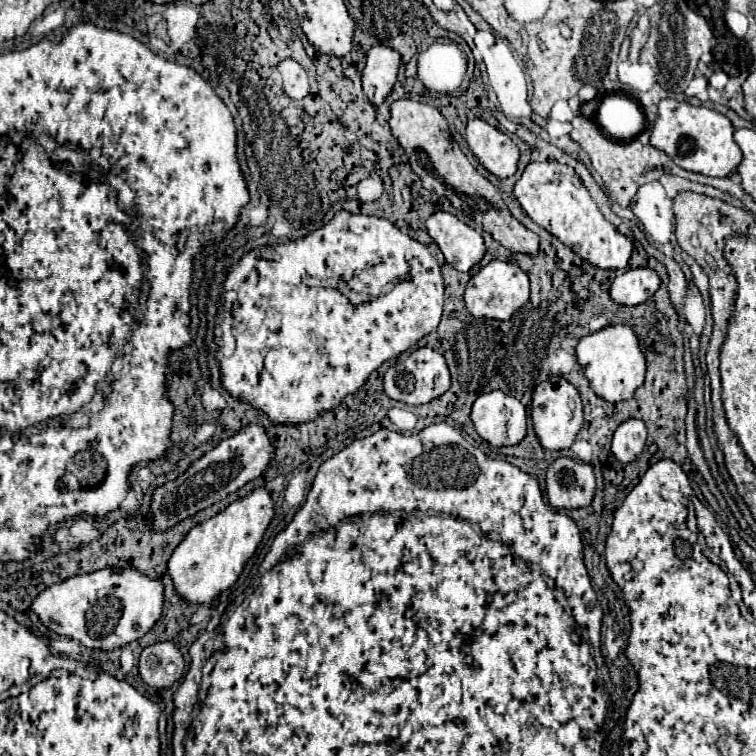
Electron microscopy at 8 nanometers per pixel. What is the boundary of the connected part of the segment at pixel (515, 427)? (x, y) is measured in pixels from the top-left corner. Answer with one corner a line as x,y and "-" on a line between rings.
503,391
479,395
473,403
471,421
475,431
495,447
519,445
527,433
525,405

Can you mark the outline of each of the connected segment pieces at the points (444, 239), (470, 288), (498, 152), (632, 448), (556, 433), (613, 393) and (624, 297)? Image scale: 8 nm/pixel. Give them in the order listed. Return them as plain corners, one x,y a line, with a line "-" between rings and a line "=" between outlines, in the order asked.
433,213
427,219
427,231
443,251
445,261
455,269
471,269
485,255
483,237
451,213
=
491,261
471,277
465,289
465,307
473,317
487,317
509,321
511,315
529,301
529,277
515,265
505,261
=
473,119
467,123
465,139
477,161
497,175
499,179
513,177
519,163
519,149
509,135
501,133
497,127
483,119
=
627,419
617,427
613,433
613,443
611,451
617,461
621,463
631,463
639,457
647,443
647,427
639,419
=
557,375
537,385
533,391
533,401
531,401
531,421
545,449
553,449
553,451
569,449
571,443
575,441
575,435
579,433
583,425
583,405
581,405
577,389
565,377
557,377
=
609,325
597,333
581,337
577,343
577,361
589,379
591,389
609,403
631,399
645,379
645,359
639,349
639,339
629,325
=
639,267
617,275
611,283
611,299
619,305
641,305
659,289
659,275
653,269

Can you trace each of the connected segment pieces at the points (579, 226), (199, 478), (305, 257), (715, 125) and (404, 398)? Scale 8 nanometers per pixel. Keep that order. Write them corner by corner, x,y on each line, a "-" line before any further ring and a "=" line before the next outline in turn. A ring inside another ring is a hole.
557,161
529,163
521,179
515,183
513,195
521,203
523,211
537,225
545,227
565,247
573,249
579,257
583,257
591,265
601,269
621,269
627,265
633,251
633,239
621,235
615,229
615,225
601,215
599,207
595,205
589,191
585,189
585,185
571,167
=
249,423
243,429
239,429
233,437
223,439
213,451
205,453
199,461
195,461
181,477
155,489
151,511
149,511
153,517
155,531
165,531
175,523
183,521
185,517
195,515
197,511
241,489
245,483
253,481
267,469
273,455
275,455
275,445
271,443
267,431
257,423
=
341,211
341,213
337,213
337,215
335,215
335,217
333,217
333,221
329,221
329,225
325,225
325,227
321,227
321,229
317,229
317,231
313,231
313,233
311,233
311,235
307,235
307,237
303,237
303,239
299,239
299,241
291,241
291,243
285,243
285,245
281,245
281,259
279,259
279,261
263,261
263,259
257,259
257,257
253,257
253,251
251,251
251,253
247,253
247,255
245,255
245,257
243,257
243,259
241,259
241,261
239,261
239,263
237,263
237,265
235,265
235,267
231,267
231,273
229,273
229,275
227,275
227,281
225,281
225,287
231,287
231,289
235,289
235,291
237,291
237,297
239,297
239,303
237,303
237,301
235,301
235,303
233,303
233,308
232,308
232,314
233,314
233,318
234,318
234,323
233,323
233,335
234,335
234,338
235,338
235,339
237,339
237,349
235,349
235,353
233,353
233,355
231,355
231,357
221,357
221,355
219,355
219,363
221,363
221,373
223,373
223,379
221,379
221,383
223,383
223,387
225,387
225,389
227,389
227,391
229,391
229,393
231,393
231,395
233,395
233,397
241,397
241,399
245,399
245,401
249,401
249,403
251,403
251,405
253,405
253,407
257,407
257,409
261,409
261,411
265,411
265,413
267,413
267,415
269,415
269,419
271,419
271,421
273,421
273,423
295,423
295,425
297,425
297,423
303,423
303,421
311,421
311,419
315,419
315,417
317,417
317,415
319,415
319,413
321,413
321,411
329,411
329,409
335,409
335,407
337,407
337,405
339,405
339,403
341,403
341,399
343,399
343,397
345,397
345,395
349,395
349,393
355,393
355,391
357,391
357,389
359,389
359,387
361,387
361,385
363,385
363,383
365,383
365,379
367,379
367,377
369,377
369,373
371,373
371,371
375,371
375,369
377,369
377,367
379,367
379,365
381,365
381,363
385,363
385,361
389,361
389,359
393,359
393,357
397,357
397,355
399,355
399,353
403,353
403,351
407,351
407,349
409,349
409,347
411,347
411,345
415,345
415,343
417,343
417,341
419,341
419,339
421,339
421,337
425,337
425,335
427,335
427,333
431,333
431,331
435,331
435,329
437,329
437,325
439,325
439,321
441,321
441,311
443,311
443,277
441,277
441,269
439,269
439,263
437,263
437,259
435,259
435,257
433,257
433,255
431,255
431,253
429,253
429,249
427,249
427,247
425,247
425,245
421,245
421,243
419,243
419,241
415,241
415,239
411,239
411,237
409,237
409,235
405,235
405,233
401,233
401,231
399,231
399,229
397,229
397,227
395,227
395,225
393,225
393,223
391,223
391,221
387,221
387,219
379,219
379,217
367,217
367,215
351,215
351,213
347,213
347,211
-
253,271
255,271
255,273
257,273
257,281
251,281
251,273
253,273
-
339,277
345,277
345,279
347,279
347,281
349,281
349,285
351,285
351,289
353,289
353,291
359,291
359,293
363,293
363,295
365,295
365,297
371,297
371,309
357,309
357,305
353,305
353,303
351,303
351,301
349,301
349,299
347,299
347,297
345,297
345,295
343,295
343,293
341,293
341,291
339,291
339,289
335,289
335,287
331,287
331,285
327,285
327,281
329,281
329,279
339,279
-
267,349
269,349
269,351
268,351
268,355
267,355
267,356
266,356
266,357
263,357
263,351
267,351
=
663,99
659,103
659,115
653,125
651,145
665,151
679,167
687,171
695,171
707,177
729,177
743,161
743,153
733,141
733,131
735,129
731,121
713,109
693,107
677,99
=
431,347
415,349
407,357
397,359
397,363
389,365
389,369
385,371
385,377
383,377
385,393
391,399
407,403
407,405
425,405
425,403
437,399
439,395
443,395
449,389
449,385
451,385
451,375
449,375
445,357

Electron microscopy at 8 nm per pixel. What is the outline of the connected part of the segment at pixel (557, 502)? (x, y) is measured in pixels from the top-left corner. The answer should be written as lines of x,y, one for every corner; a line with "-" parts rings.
559,457
547,469
547,499
555,509
589,507
595,493
593,467

